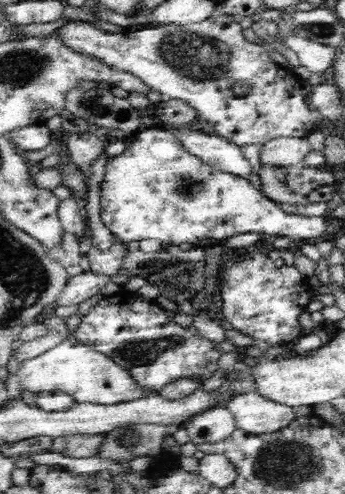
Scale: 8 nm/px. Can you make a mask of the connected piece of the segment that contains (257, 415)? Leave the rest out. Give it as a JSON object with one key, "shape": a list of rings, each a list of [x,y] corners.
{"shape":[[[254,392],[239,393],[224,404],[235,419],[237,431],[247,435],[267,435],[283,431],[296,419],[293,409],[263,399]]]}

